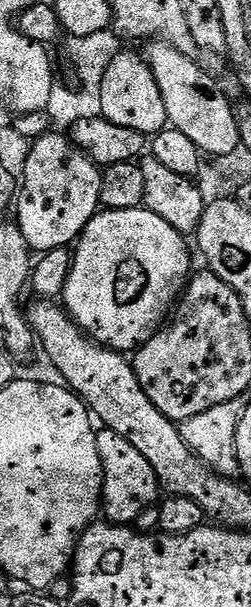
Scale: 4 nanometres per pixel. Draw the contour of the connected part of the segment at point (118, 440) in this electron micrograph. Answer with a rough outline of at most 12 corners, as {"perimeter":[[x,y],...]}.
{"perimeter":[[100,427],[102,515],[134,525],[160,503],[157,473],[121,434]]}

